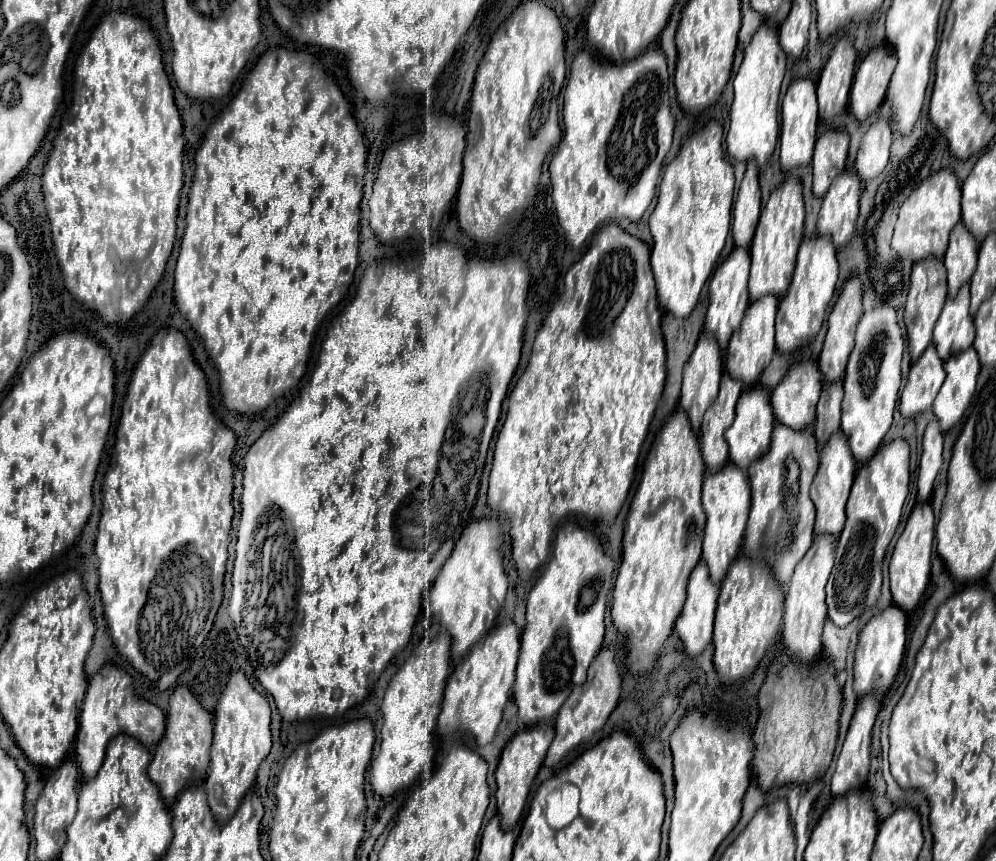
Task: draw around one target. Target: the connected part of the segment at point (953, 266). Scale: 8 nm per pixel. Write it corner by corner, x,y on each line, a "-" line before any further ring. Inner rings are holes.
960,222
950,234
950,244
944,256
944,264
948,270
948,298
956,296
960,286
970,282
976,270
976,260
978,260
978,244
974,236

